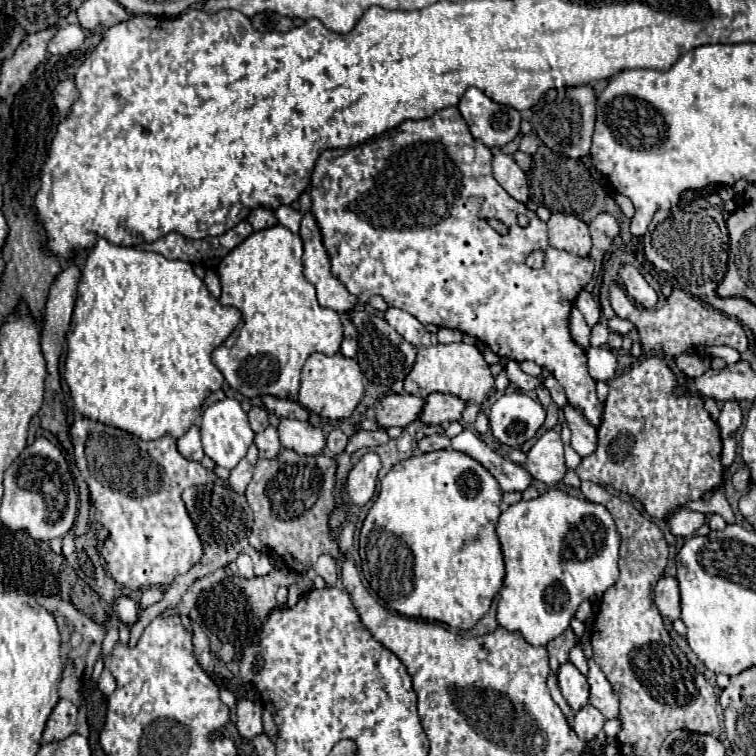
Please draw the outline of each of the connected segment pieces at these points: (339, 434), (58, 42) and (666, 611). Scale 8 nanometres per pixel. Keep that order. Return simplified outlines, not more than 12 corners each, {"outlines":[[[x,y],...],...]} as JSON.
{"outlines":[[[341,429],[327,435],[327,451],[331,455],[345,453],[347,435]],[[63,25],[49,53],[67,55],[85,41],[79,25]],[[673,577],[655,585],[655,605],[663,619],[681,615],[679,585]]]}

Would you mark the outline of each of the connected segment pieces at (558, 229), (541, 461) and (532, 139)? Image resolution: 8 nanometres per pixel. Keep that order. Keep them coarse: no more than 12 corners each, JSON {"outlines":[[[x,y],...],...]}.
{"outlines":[[[553,213],[547,221],[549,245],[589,255],[591,237],[585,221]],[[545,431],[523,465],[533,479],[555,485],[567,467],[557,431]],[[535,133],[525,135],[519,151],[535,155],[539,137]]]}

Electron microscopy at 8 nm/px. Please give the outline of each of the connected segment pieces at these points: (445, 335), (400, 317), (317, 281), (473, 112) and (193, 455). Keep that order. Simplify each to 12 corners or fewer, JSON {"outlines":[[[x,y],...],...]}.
{"outlines":[[[439,329],[439,343],[477,343],[477,339],[461,331]],[[389,307],[385,321],[405,341],[421,343],[425,327],[417,317]],[[303,215],[303,273],[321,307],[347,313],[353,297],[331,273],[321,231]],[[477,87],[459,101],[473,137],[505,147],[521,127],[517,109]],[[199,427],[177,439],[177,449],[191,461],[203,459]]]}

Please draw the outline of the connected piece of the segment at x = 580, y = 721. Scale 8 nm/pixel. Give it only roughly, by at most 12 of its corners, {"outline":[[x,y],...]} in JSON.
{"outline":[[593,705],[577,711],[573,729],[591,741],[603,729],[605,715]]}

